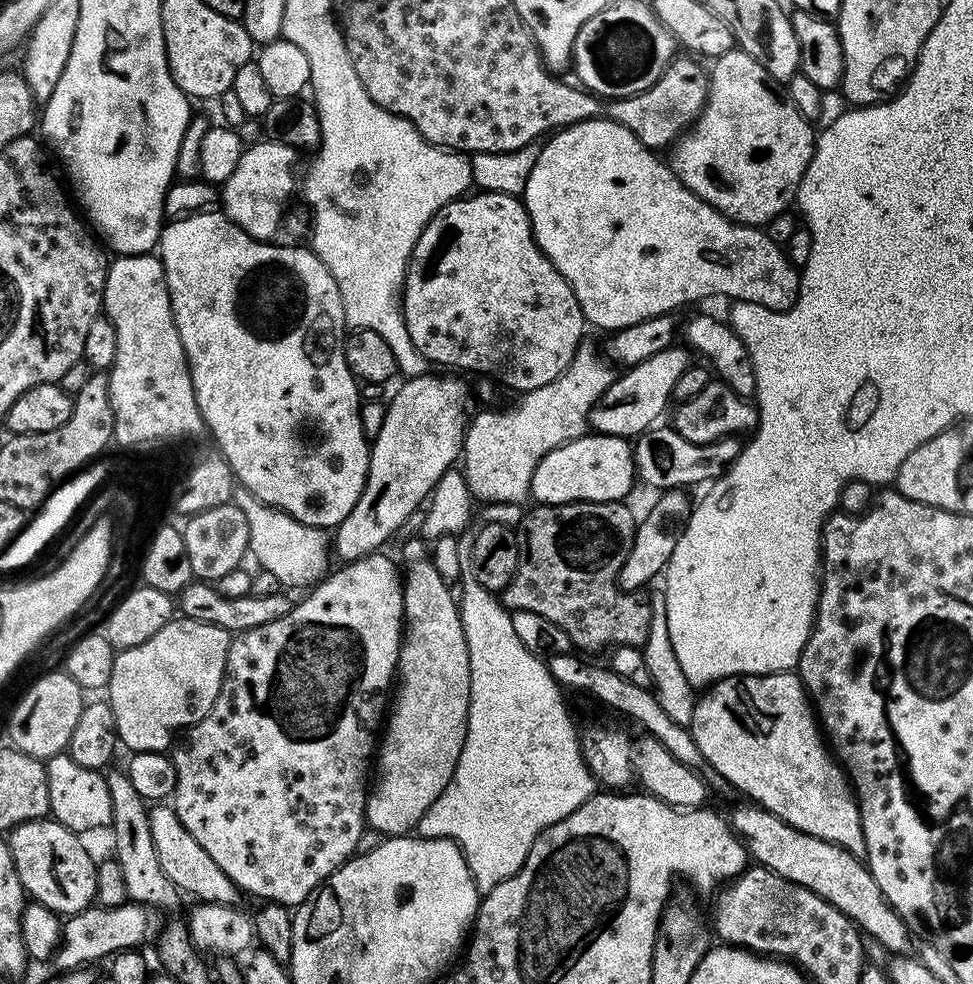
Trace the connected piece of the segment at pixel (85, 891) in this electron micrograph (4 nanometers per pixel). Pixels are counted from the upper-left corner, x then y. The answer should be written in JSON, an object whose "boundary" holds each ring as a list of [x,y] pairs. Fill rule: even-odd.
{"boundary":[[[51,818],[31,820],[13,828],[7,837],[14,866],[25,893],[35,903],[67,918],[93,907],[96,899],[96,865],[81,837]]]}

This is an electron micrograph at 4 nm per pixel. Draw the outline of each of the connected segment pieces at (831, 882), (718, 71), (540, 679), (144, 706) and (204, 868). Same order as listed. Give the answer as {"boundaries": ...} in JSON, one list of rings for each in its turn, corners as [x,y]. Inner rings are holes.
{"boundaries":[[[[748,807],[752,808],[734,809],[730,823],[733,832],[747,848],[749,857],[759,867],[768,868],[798,886],[806,886],[806,890],[830,902],[842,914],[849,916],[865,937],[873,936],[888,954],[904,954],[909,951],[909,925],[888,905],[887,898],[882,894],[878,882],[874,882],[867,863],[861,857],[850,854],[842,846],[790,826],[764,808]]],[[[733,50],[715,57],[713,68],[710,68],[708,78],[708,100],[704,103],[704,109],[701,110],[696,123],[676,141],[671,149],[672,160],[670,159],[670,167],[675,172],[677,178],[685,184],[685,186],[698,197],[704,200],[711,208],[717,208],[724,216],[730,220],[735,220],[737,224],[750,224],[753,226],[768,226],[775,216],[780,216],[788,207],[793,207],[796,194],[800,190],[800,183],[806,174],[806,170],[812,161],[812,155],[816,149],[817,133],[812,132],[813,125],[798,110],[798,106],[794,106],[794,102],[788,99],[787,95],[782,91],[781,85],[764,69],[763,63],[757,57],[746,54],[739,50]]],[[[470,574],[465,575],[464,593],[459,593],[458,603],[460,621],[464,627],[466,646],[470,654],[470,706],[468,707],[466,742],[462,746],[462,754],[458,758],[458,766],[454,770],[452,780],[446,786],[446,790],[442,790],[442,794],[438,794],[434,806],[430,806],[430,810],[426,810],[426,814],[422,814],[418,832],[419,835],[430,840],[453,840],[466,858],[476,887],[480,889],[481,893],[485,893],[494,886],[498,886],[498,882],[502,882],[518,872],[526,862],[526,858],[530,854],[530,846],[534,846],[536,839],[550,826],[562,822],[562,818],[574,814],[574,810],[578,810],[578,806],[582,806],[582,802],[586,802],[597,791],[598,781],[586,766],[584,755],[580,752],[578,728],[577,725],[572,725],[572,716],[568,713],[563,698],[560,697],[562,695],[560,685],[550,674],[547,663],[541,657],[530,654],[530,650],[526,650],[526,646],[522,646],[512,625],[509,609],[505,608],[493,593],[487,592]]],[[[185,616],[173,618],[168,621],[162,630],[151,636],[146,642],[140,643],[136,647],[121,649],[115,658],[114,669],[111,670],[110,682],[106,689],[106,698],[111,706],[112,713],[115,716],[115,726],[117,739],[128,748],[130,752],[161,752],[167,751],[175,736],[184,729],[192,727],[209,713],[213,708],[214,702],[217,701],[218,694],[221,692],[221,683],[224,681],[226,658],[228,657],[229,646],[231,644],[232,634],[221,627],[211,626],[210,623],[202,623],[192,620]]],[[[149,807],[148,817],[150,818],[150,834],[154,837],[154,851],[158,853],[158,862],[162,862],[162,870],[166,870],[166,878],[170,878],[170,882],[174,882],[174,886],[181,893],[189,892],[194,898],[193,901],[205,904],[231,904],[236,906],[241,903],[240,887],[234,882],[230,882],[230,878],[226,878],[222,866],[218,866],[214,862],[214,858],[210,858],[210,854],[206,854],[206,850],[202,850],[202,846],[198,846],[198,841],[189,834],[186,826],[182,826],[182,822],[178,822],[178,814],[172,807]]]]}

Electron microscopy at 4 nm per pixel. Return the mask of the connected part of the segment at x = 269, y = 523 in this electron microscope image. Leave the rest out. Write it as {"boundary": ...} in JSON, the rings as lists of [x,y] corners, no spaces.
{"boundary":[[[235,485],[231,503],[236,504],[246,517],[249,555],[266,570],[268,576],[278,578],[283,587],[311,587],[325,575],[330,556],[330,536],[322,528],[308,527],[290,518],[284,511],[272,508],[254,498],[248,489]]]}

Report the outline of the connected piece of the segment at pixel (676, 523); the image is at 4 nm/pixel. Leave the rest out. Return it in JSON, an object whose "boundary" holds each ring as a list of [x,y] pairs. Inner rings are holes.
{"boundary":[[[670,488],[659,493],[660,496],[652,504],[645,520],[636,525],[636,537],[632,543],[630,554],[622,566],[618,583],[623,592],[639,593],[652,579],[659,577],[665,571],[674,554],[674,546],[678,546],[678,538],[682,538],[684,527],[694,507],[693,501],[688,501],[689,493],[679,488]]]}

